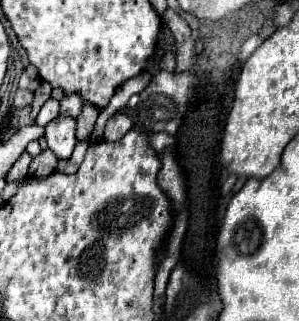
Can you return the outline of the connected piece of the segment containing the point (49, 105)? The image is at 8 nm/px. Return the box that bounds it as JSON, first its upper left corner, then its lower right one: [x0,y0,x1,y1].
[36,96,60,126]

